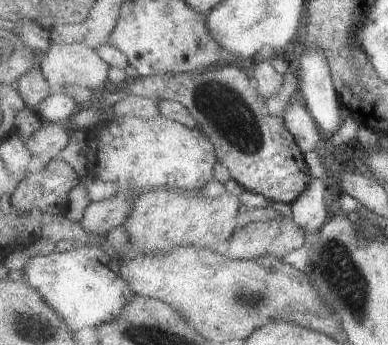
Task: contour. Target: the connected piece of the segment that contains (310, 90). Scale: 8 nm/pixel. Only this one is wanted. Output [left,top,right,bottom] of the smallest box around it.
[299,49,344,135]

